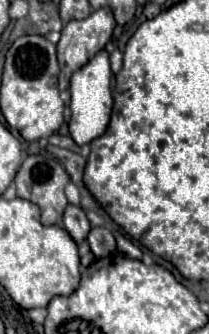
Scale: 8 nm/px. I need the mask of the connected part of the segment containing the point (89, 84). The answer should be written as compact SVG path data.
M102 50L86 66L82 66L78 72L74 72L74 76L70 78L70 94L72 94L70 110L72 110L72 118L70 118L68 126L70 126L70 136L74 138L74 142L78 146L90 144L94 138L102 136L102 132L106 132L106 128L108 128L110 112L112 112L110 76L112 76L112 72L110 72L108 54L106 54L106 50Z

